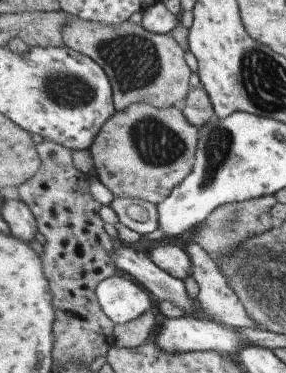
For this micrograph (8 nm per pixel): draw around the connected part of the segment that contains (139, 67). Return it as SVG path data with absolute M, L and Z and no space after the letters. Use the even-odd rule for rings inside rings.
M75 17L64 28L65 45L90 56L109 75L113 84L113 98L118 112L128 109L134 104L156 105L158 109L172 108L183 104L190 93L190 65L186 63L184 48L172 34L157 34L148 31L142 24L124 22L110 25Z

